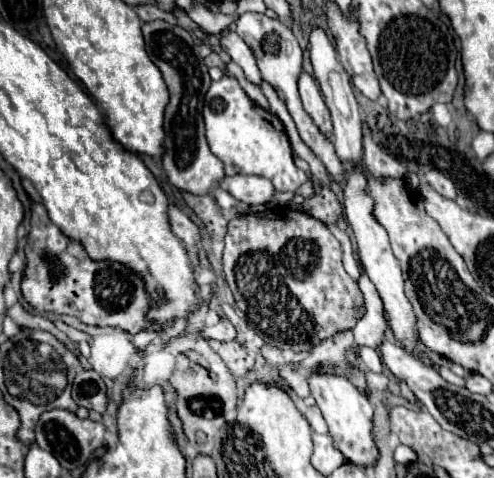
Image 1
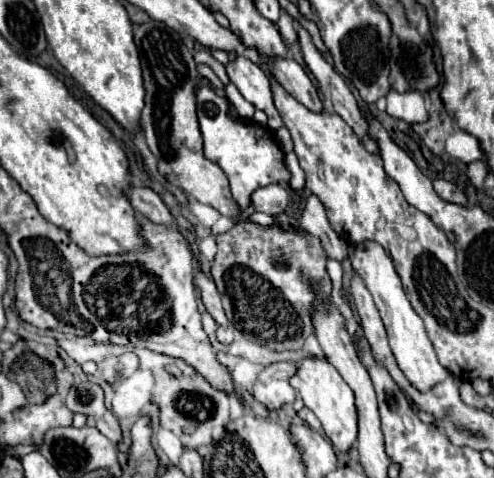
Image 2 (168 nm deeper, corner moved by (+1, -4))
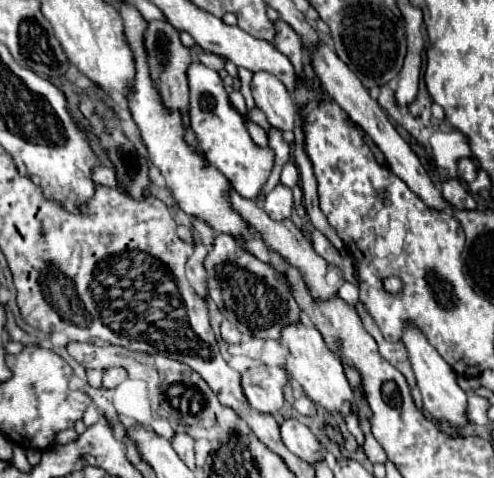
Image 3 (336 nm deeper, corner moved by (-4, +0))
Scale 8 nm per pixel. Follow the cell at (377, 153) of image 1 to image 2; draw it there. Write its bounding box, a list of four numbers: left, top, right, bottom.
[297,27,379,155]

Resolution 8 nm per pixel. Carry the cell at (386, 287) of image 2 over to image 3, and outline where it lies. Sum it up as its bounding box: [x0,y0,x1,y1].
[402,325,468,429]

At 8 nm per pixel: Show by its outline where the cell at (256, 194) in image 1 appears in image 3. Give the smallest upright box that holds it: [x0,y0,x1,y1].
[264,185,292,221]

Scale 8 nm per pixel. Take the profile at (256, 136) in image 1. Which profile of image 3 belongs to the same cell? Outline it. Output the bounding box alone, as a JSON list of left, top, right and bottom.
[188,61,274,201]

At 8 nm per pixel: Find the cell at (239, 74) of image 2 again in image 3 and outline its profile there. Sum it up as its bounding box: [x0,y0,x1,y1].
[252,71,296,131]

